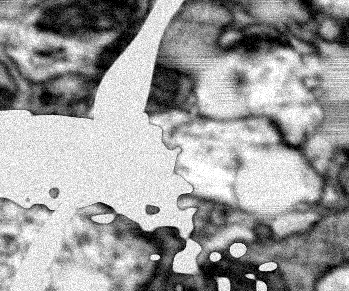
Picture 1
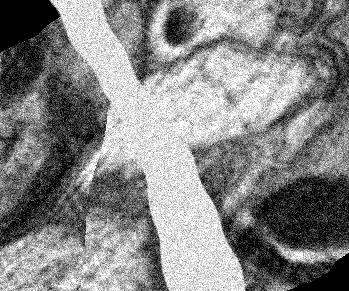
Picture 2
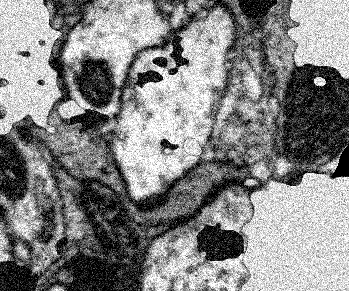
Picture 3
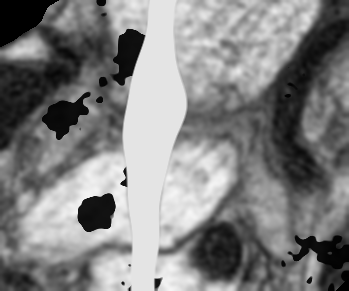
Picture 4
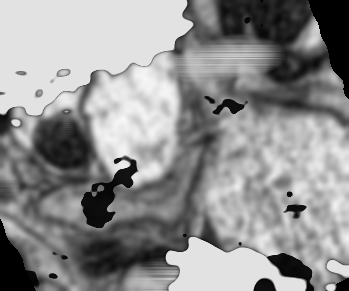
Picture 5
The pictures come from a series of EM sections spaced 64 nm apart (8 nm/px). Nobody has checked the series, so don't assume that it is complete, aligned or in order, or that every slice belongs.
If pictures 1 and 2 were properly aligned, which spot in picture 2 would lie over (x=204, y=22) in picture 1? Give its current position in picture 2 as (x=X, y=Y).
(x=127, y=14)

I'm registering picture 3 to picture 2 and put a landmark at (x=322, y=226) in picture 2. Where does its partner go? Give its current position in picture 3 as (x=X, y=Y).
(x=339, y=114)

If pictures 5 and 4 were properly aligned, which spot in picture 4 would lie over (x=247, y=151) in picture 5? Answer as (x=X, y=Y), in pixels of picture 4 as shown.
(x=205, y=76)

